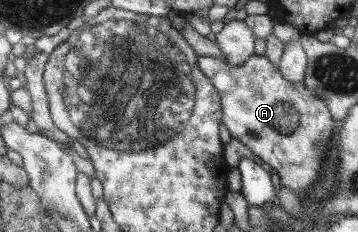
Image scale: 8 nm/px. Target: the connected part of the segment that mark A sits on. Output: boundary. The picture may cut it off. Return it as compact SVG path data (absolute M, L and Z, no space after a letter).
M203 56L199 60L202 72L214 82L215 88L222 94L223 124L231 136L243 142L261 162L267 162L279 177L281 186L295 194L304 195L321 177L321 170L327 158L329 140L333 136L333 119L330 106L317 93L311 92L305 82L290 82L283 76L282 70L274 66L267 56L254 56L246 64L235 66L225 60Z

